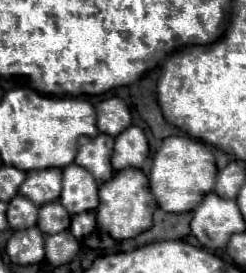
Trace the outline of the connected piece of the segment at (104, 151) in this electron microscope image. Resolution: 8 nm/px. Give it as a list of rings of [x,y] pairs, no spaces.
[[[99,133],[93,139],[81,139],[81,143],[77,143],[75,163],[85,167],[99,183],[105,183],[113,177],[113,167],[109,163],[111,153],[113,153],[113,137]]]

